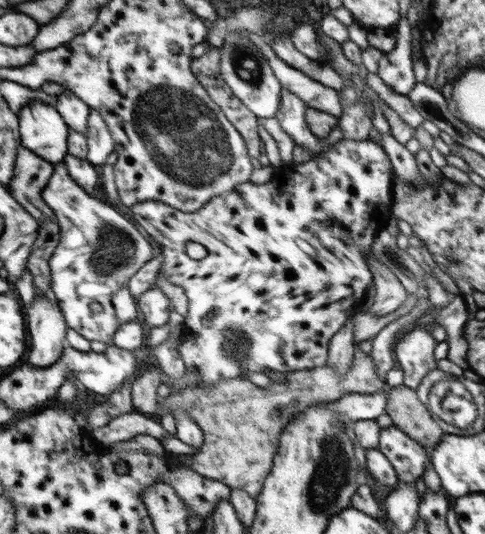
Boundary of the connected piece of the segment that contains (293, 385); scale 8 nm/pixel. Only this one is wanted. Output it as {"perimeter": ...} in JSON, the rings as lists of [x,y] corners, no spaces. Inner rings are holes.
{"perimeter":[[[406,294],[405,299],[395,311],[383,315],[383,317],[375,317],[369,310],[363,310],[361,313],[354,313],[353,318],[355,325],[354,330],[354,355],[350,364],[349,372],[343,378],[337,378],[335,371],[326,365],[313,369],[299,369],[293,372],[285,373],[285,382],[273,382],[270,388],[260,389],[251,384],[245,377],[239,377],[231,380],[221,380],[217,385],[213,386],[192,386],[174,393],[169,393],[163,399],[164,406],[168,413],[172,416],[177,413],[183,413],[202,429],[203,437],[202,445],[197,454],[193,454],[190,463],[190,469],[196,471],[199,476],[206,477],[223,483],[228,488],[242,489],[249,494],[249,497],[255,499],[259,492],[262,491],[266,477],[270,473],[273,456],[277,452],[277,444],[279,444],[279,436],[282,435],[283,428],[287,426],[287,422],[295,417],[295,414],[303,412],[307,407],[318,404],[320,401],[335,402],[342,397],[343,394],[357,393],[361,395],[369,395],[378,393],[384,387],[384,380],[381,380],[374,371],[374,363],[370,358],[370,354],[365,354],[359,350],[357,342],[371,339],[378,334],[387,323],[407,314],[417,303],[415,295]]]}

